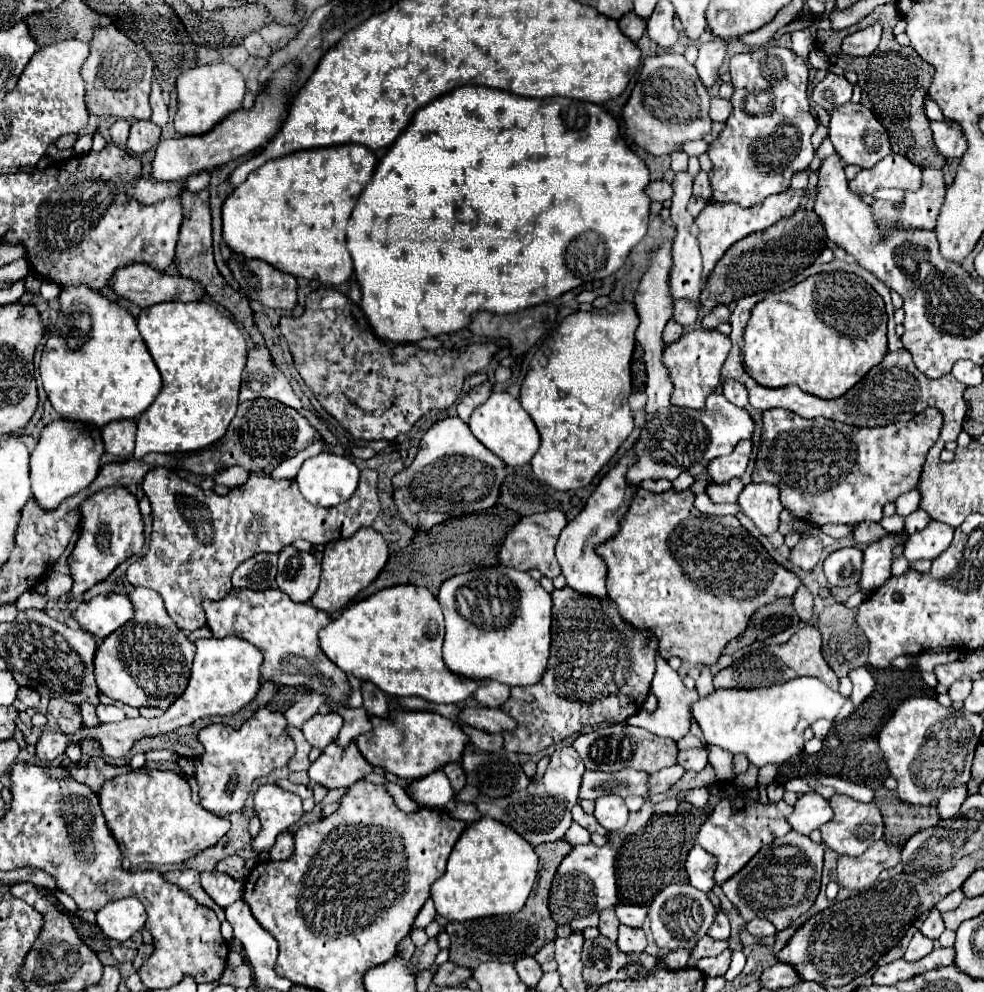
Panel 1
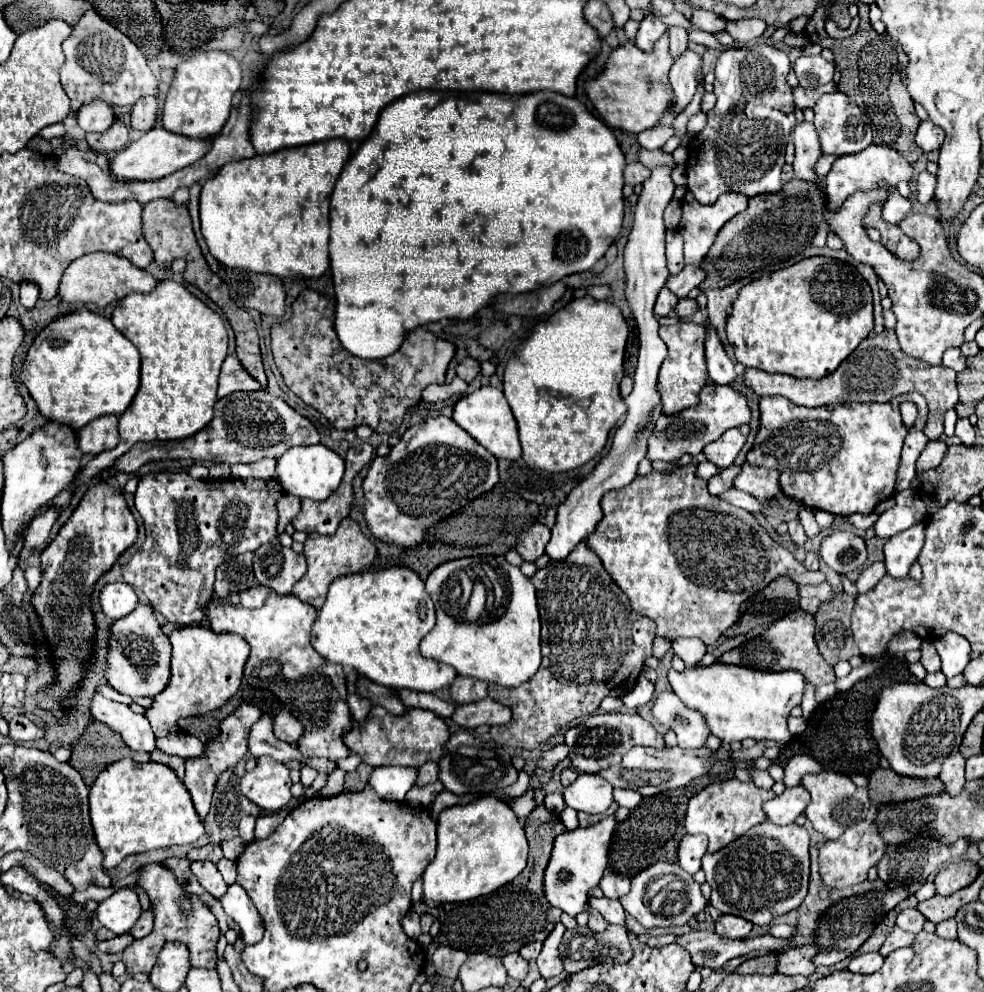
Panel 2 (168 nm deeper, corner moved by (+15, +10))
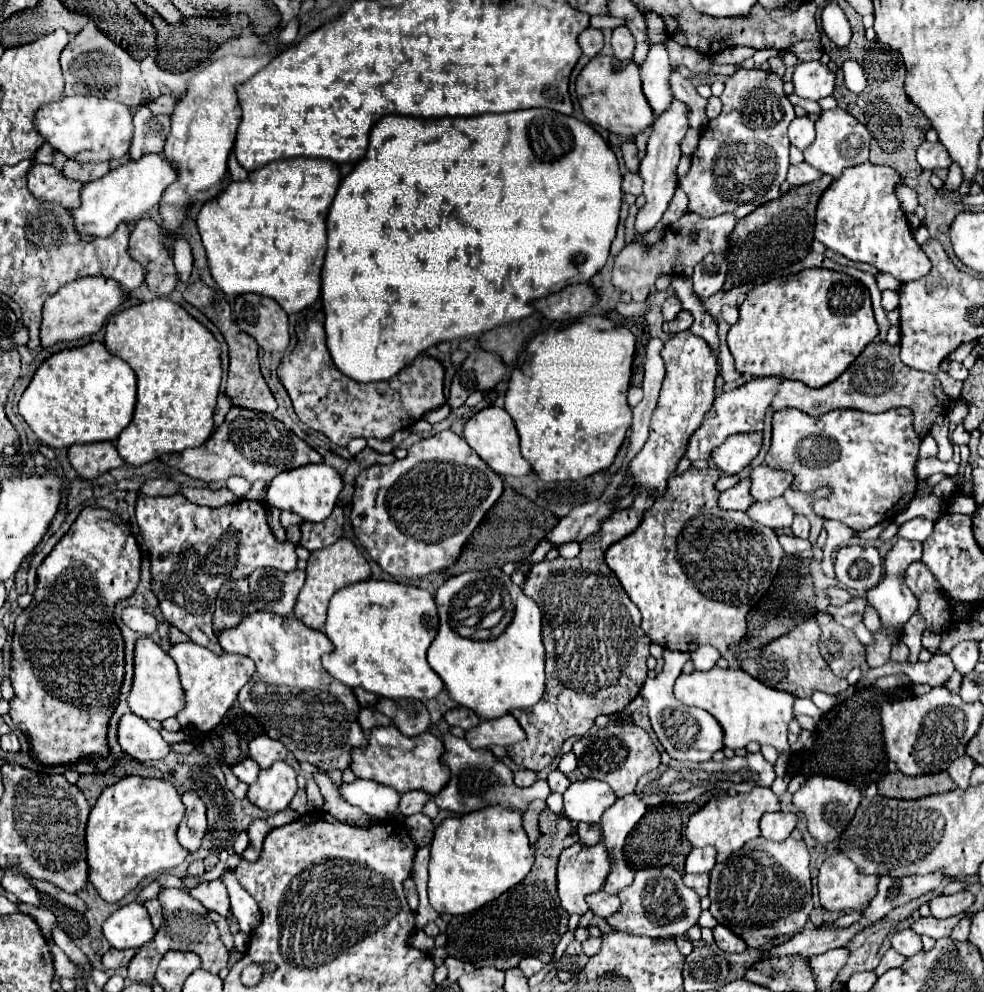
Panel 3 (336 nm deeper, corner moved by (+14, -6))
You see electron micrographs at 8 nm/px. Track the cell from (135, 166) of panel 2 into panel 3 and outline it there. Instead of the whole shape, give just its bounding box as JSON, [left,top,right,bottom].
[71,154,177,240]

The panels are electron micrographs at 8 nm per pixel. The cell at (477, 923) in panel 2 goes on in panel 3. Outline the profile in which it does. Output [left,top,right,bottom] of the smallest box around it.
[447,808,579,970]

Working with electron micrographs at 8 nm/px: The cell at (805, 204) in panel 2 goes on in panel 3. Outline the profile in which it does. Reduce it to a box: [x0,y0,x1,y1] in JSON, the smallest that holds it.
[723,176,831,292]

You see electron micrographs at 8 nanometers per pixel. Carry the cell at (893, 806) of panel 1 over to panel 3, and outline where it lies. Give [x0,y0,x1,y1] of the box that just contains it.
[879,772,955,800]

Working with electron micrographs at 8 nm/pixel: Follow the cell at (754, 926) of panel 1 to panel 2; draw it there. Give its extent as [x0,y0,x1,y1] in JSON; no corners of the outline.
[716,914,752,938]

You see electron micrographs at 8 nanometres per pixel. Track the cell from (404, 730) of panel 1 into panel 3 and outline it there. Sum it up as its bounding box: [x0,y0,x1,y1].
[351,724,449,796]

